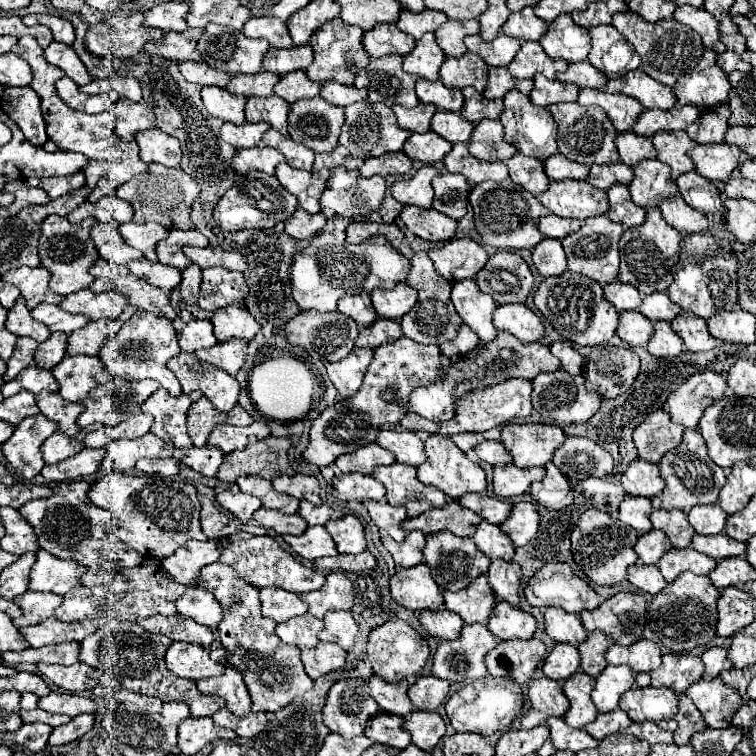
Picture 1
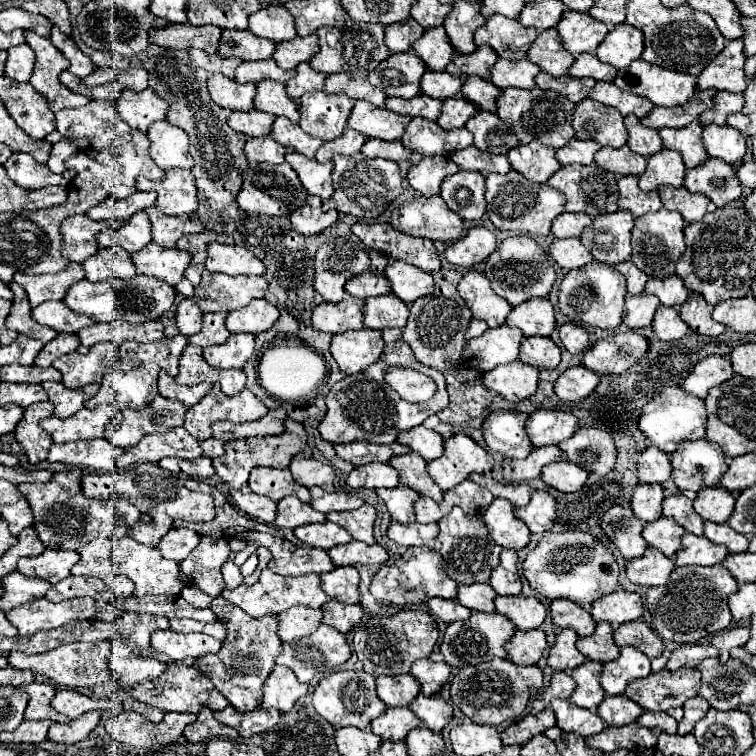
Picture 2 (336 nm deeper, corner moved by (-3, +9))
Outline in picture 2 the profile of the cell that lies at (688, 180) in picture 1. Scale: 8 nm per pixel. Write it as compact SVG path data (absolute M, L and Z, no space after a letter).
M708 158L704 166L686 170L684 188L690 192L706 194L716 206L726 206L740 200L742 188L732 164L720 158Z

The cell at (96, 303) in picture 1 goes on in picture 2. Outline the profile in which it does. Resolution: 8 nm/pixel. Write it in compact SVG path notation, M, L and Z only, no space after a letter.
M138 274L128 280L116 278L116 282L114 280L102 280L102 282L80 280L68 290L64 304L74 312L90 316L96 322L112 322L112 320L124 318L130 324L144 324L144 322L162 318L174 304L174 296L176 296L176 290L168 286L164 280Z

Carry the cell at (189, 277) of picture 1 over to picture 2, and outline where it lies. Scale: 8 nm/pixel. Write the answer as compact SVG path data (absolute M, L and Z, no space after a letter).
M184 298L176 306L176 326L178 326L178 332L186 338L190 338L192 334L196 334L200 330L202 312L198 310L198 306L192 298Z

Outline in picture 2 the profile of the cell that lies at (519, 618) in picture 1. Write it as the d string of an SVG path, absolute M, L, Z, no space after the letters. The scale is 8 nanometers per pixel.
M496 596L496 612L508 616L518 630L540 628L546 618L544 604L534 596Z

